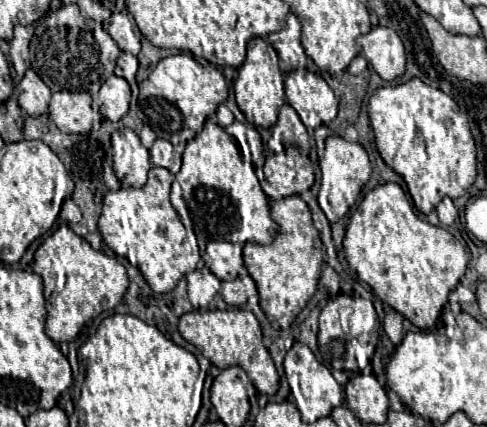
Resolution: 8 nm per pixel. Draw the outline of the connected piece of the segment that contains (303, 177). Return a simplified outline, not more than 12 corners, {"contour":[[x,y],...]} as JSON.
{"contour":[[298,149],[270,155],[264,193],[300,195],[314,183],[314,167]]}

